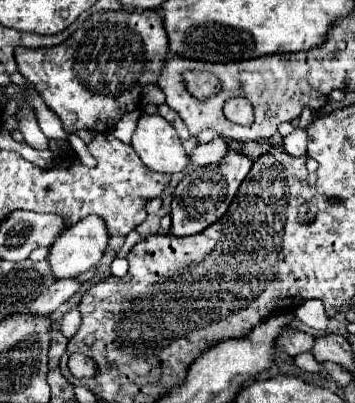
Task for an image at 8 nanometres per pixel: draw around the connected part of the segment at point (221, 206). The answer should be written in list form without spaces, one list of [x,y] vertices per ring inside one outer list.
[[[228,150],[226,156],[218,164],[210,164],[204,168],[192,170],[188,176],[180,180],[172,194],[172,234],[174,236],[190,236],[202,232],[212,222],[220,220],[228,210],[240,182],[250,172],[252,160],[238,150]]]

